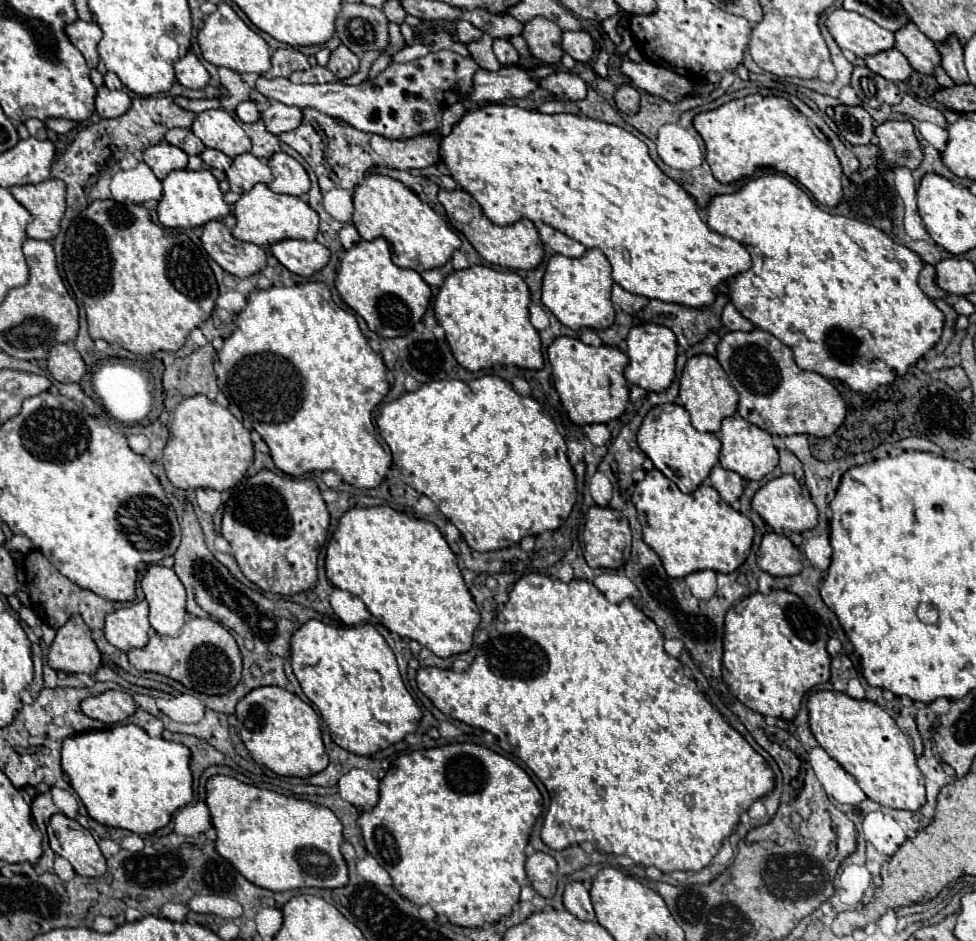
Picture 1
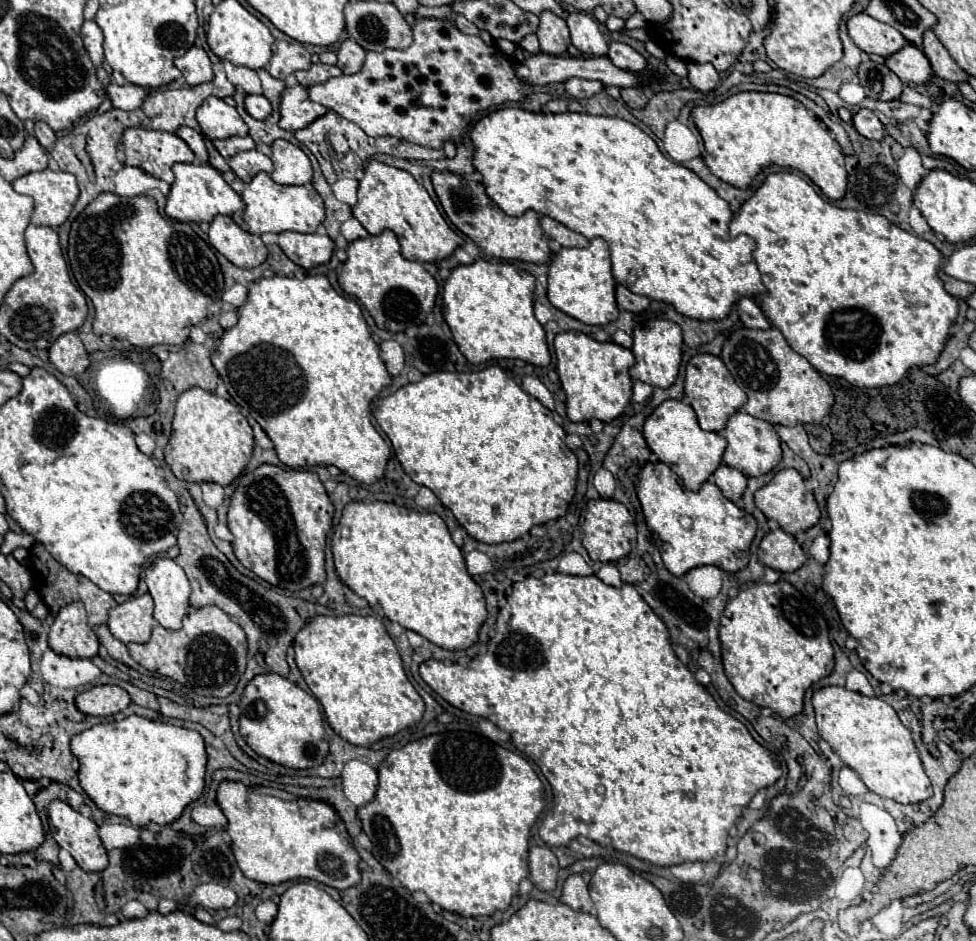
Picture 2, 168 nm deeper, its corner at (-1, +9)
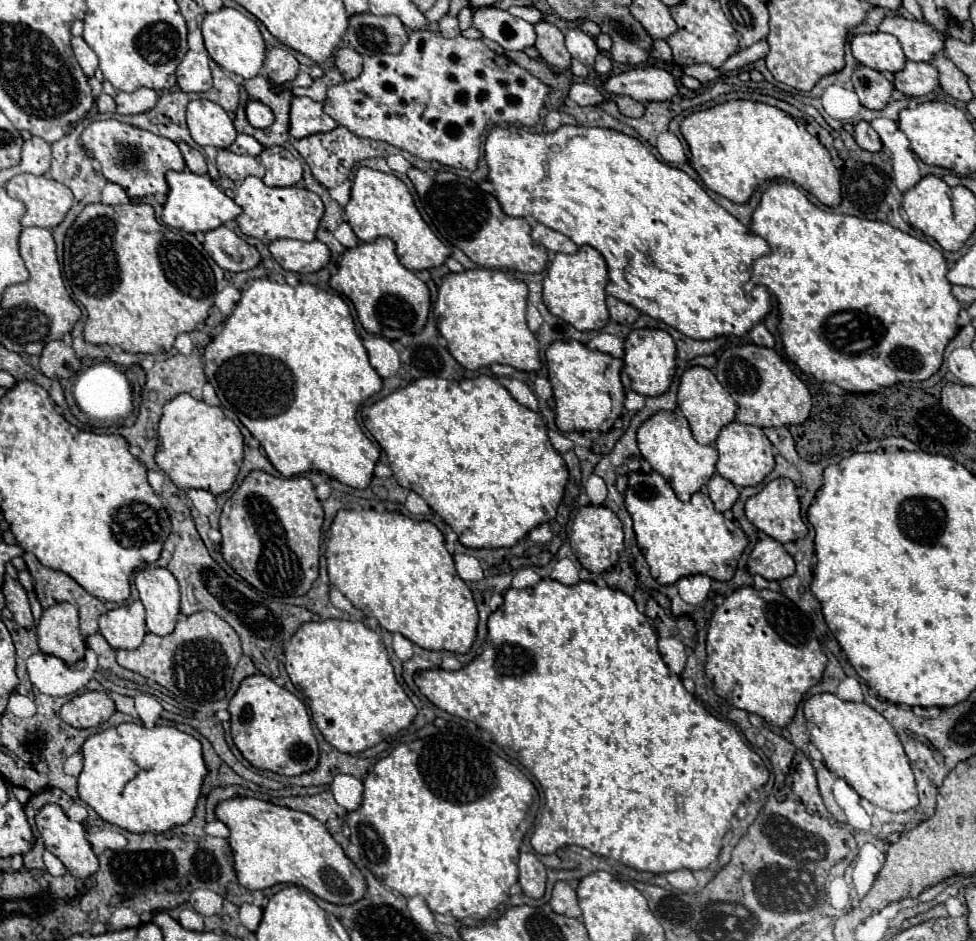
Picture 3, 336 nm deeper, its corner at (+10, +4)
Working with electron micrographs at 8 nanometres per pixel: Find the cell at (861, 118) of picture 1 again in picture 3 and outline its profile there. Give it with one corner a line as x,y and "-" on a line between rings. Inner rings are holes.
860,120
860,122
854,124
854,138
856,138
858,146
864,148
864,150
868,150
868,152
878,152
882,148
882,142
880,142
878,134
864,120

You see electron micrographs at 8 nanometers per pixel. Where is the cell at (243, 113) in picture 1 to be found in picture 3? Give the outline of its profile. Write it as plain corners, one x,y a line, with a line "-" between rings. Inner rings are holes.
250,100
246,104
246,118
254,128
268,128
274,122
272,110
258,100

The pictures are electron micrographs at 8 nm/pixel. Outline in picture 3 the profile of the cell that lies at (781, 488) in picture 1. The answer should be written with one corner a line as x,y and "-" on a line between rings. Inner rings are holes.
776,478
772,482
768,482
756,496
750,496
746,500
746,516
756,528
760,528
764,534
772,536
774,540
778,540
782,544
804,538
808,532
806,524
802,522
802,516
800,516
800,502
798,502
796,486
790,478

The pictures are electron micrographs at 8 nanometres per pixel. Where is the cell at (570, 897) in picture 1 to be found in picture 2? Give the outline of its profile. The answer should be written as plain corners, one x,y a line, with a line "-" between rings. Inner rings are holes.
569,875
565,885
563,885
563,895
561,901
565,905
569,905
575,911
581,913
591,913
593,911
593,903
589,897
589,889
585,885
585,881
581,879
581,875

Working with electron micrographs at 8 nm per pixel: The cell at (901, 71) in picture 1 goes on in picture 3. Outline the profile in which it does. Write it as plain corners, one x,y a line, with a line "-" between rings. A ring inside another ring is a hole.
912,62
894,74
894,88
906,96
926,96
938,88
938,72
930,62

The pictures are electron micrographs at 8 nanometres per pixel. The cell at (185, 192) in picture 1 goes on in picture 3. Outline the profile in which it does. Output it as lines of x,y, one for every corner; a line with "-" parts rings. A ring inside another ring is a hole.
170,170
166,174
166,182
168,182
168,194
162,210
162,222
166,226
186,232
208,232
212,228
226,224
228,220
234,220
242,212
242,208
232,198
228,198
218,186
214,186
208,176
198,176
190,170
184,172

